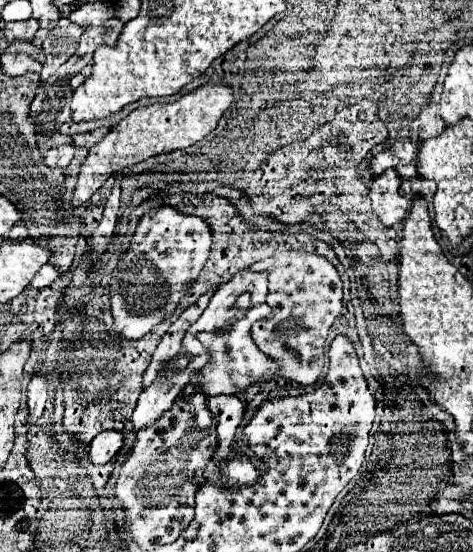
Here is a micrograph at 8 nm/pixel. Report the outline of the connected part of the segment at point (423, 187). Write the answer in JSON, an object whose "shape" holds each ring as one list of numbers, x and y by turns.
{"shape":[[404,179,402,181,402,195,412,195,412,193,424,193,424,195,434,195,436,193,436,185,432,179]]}

